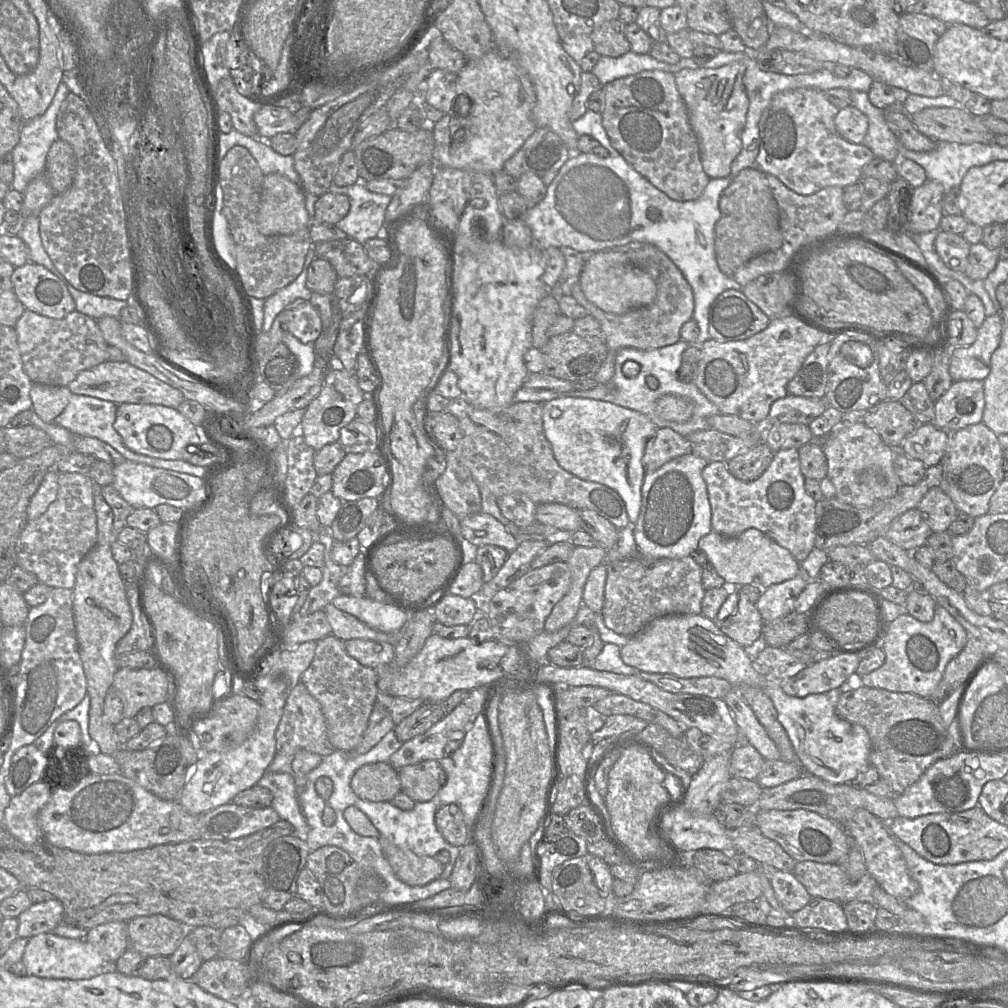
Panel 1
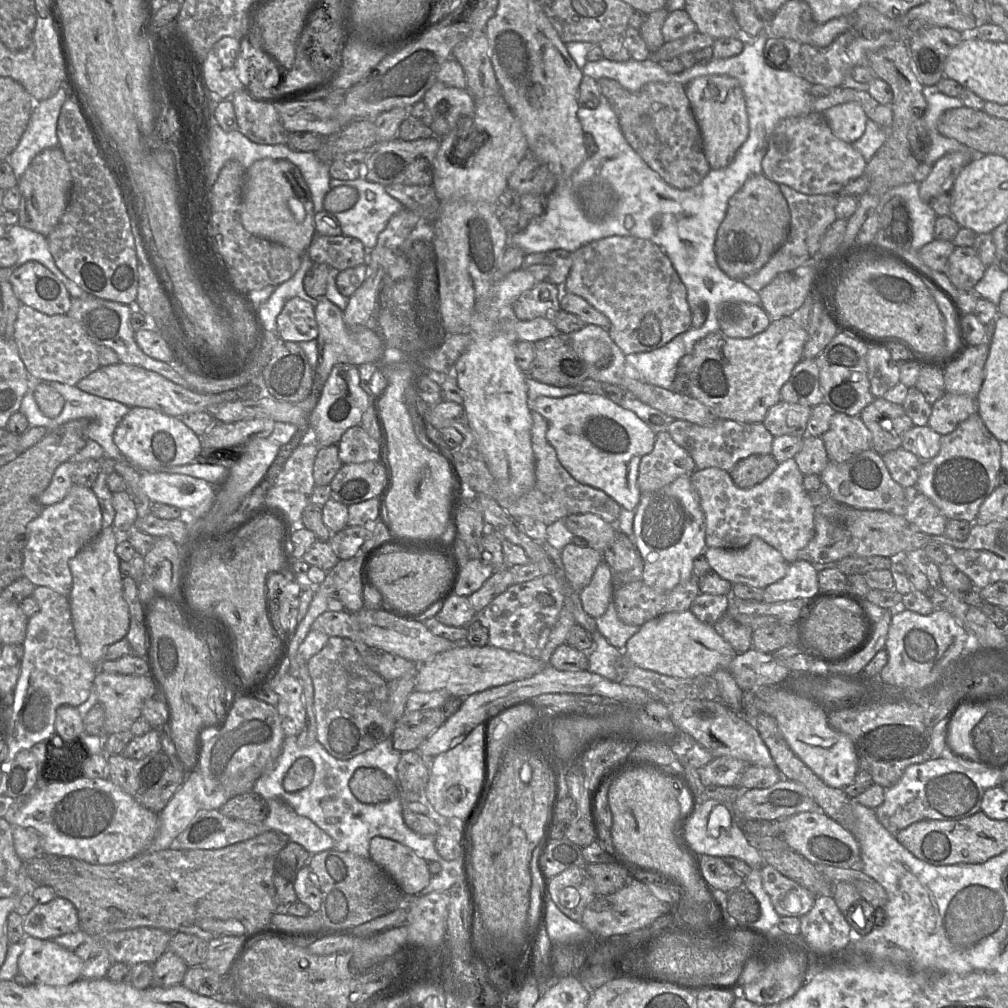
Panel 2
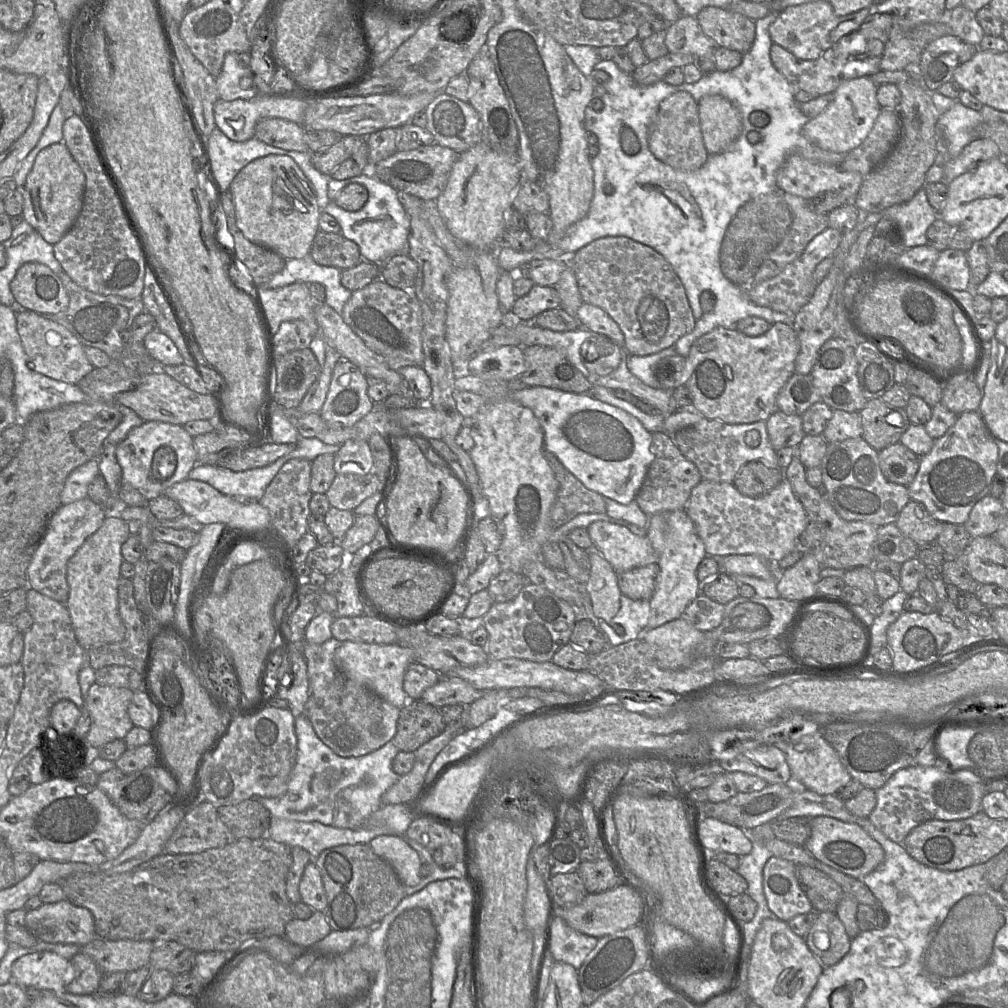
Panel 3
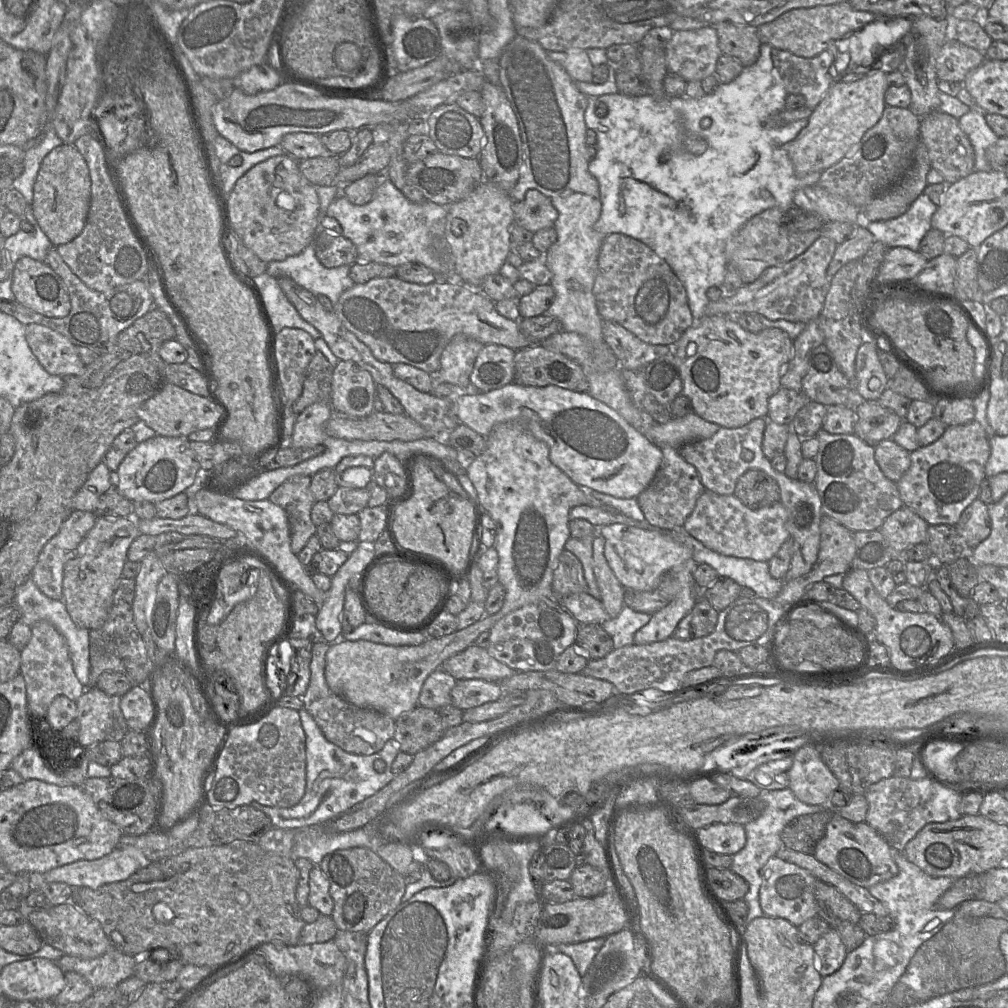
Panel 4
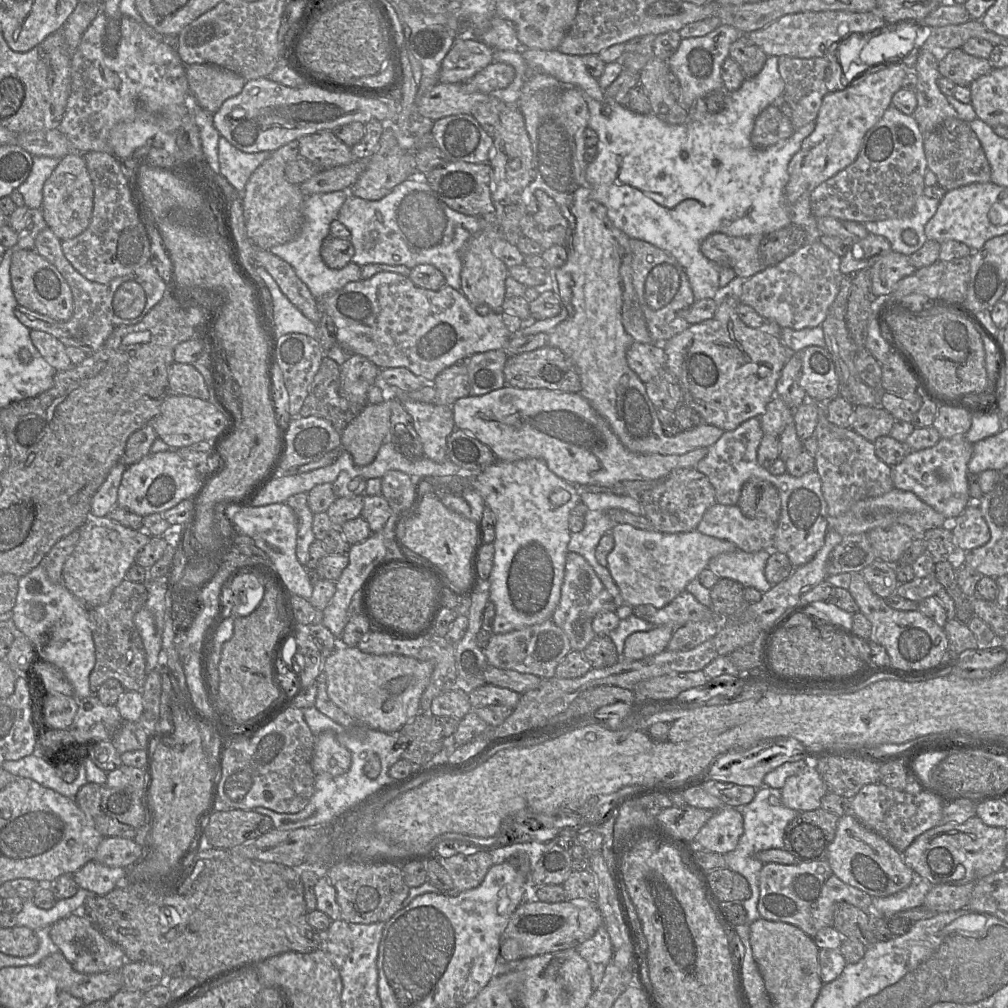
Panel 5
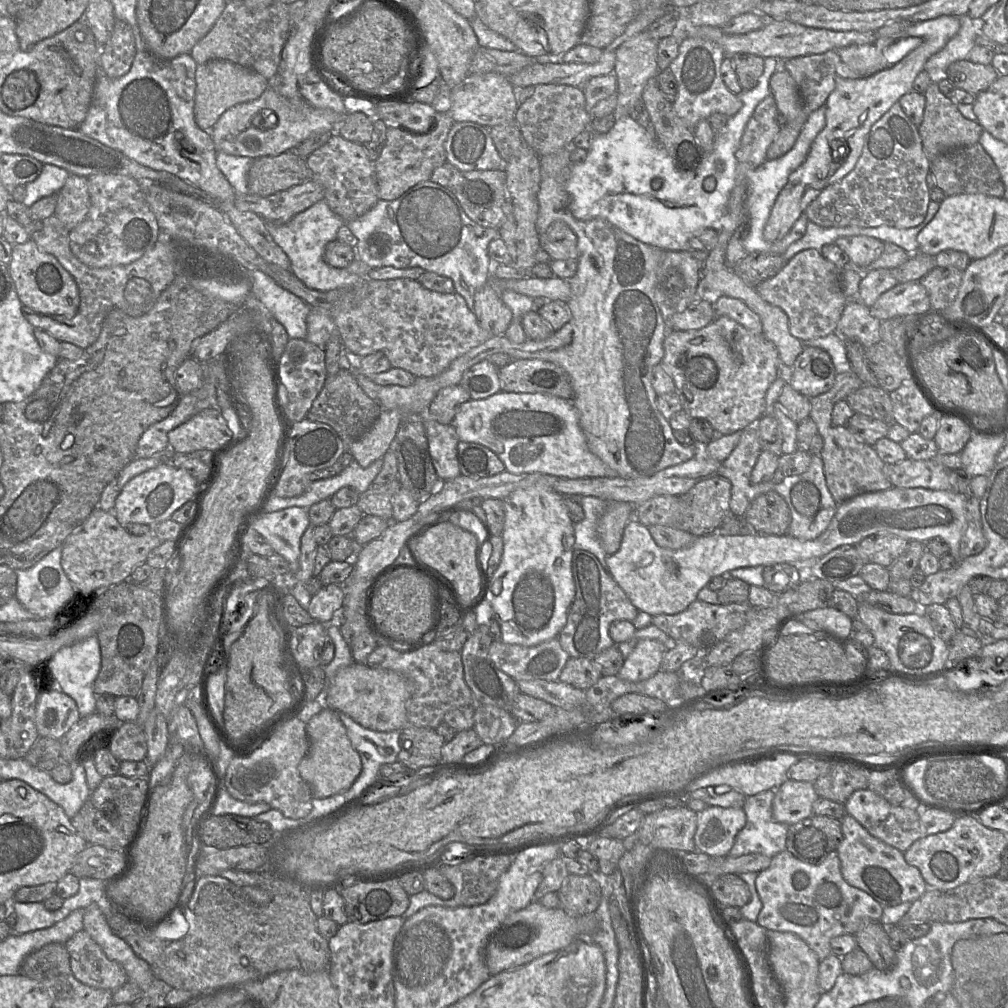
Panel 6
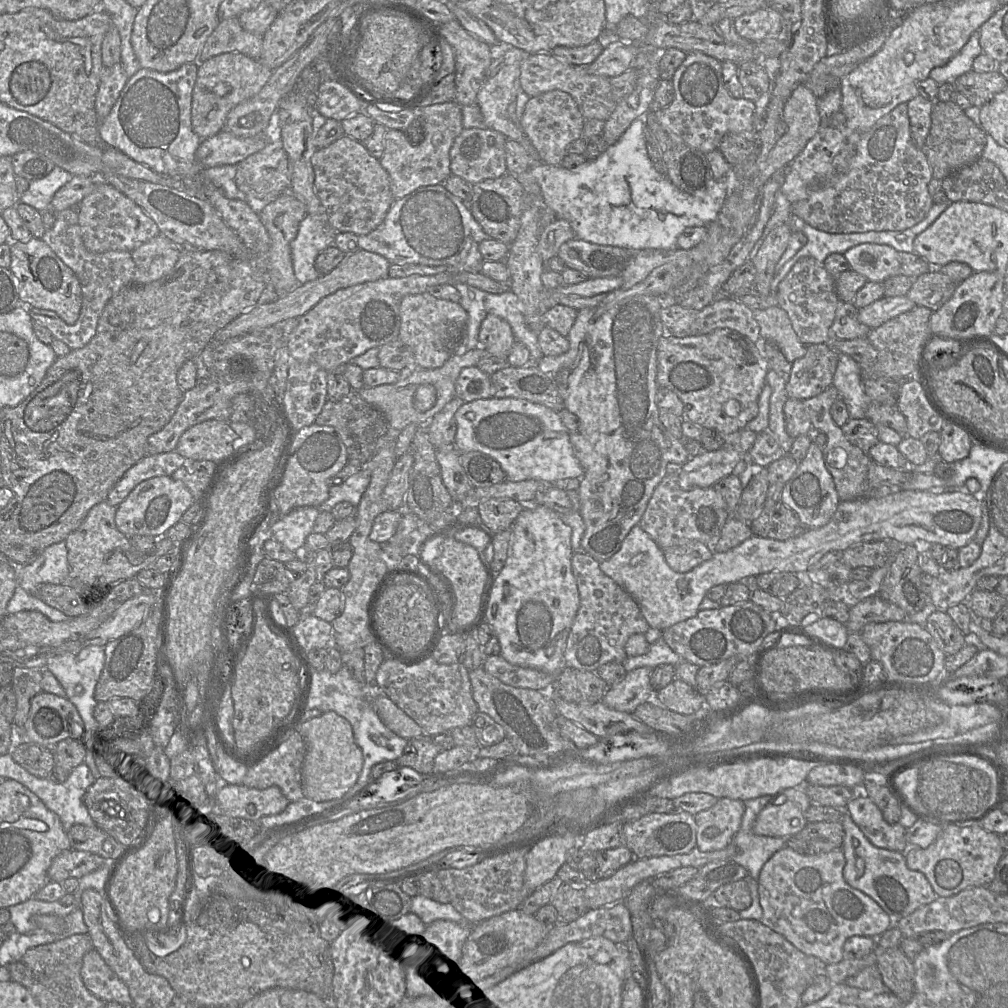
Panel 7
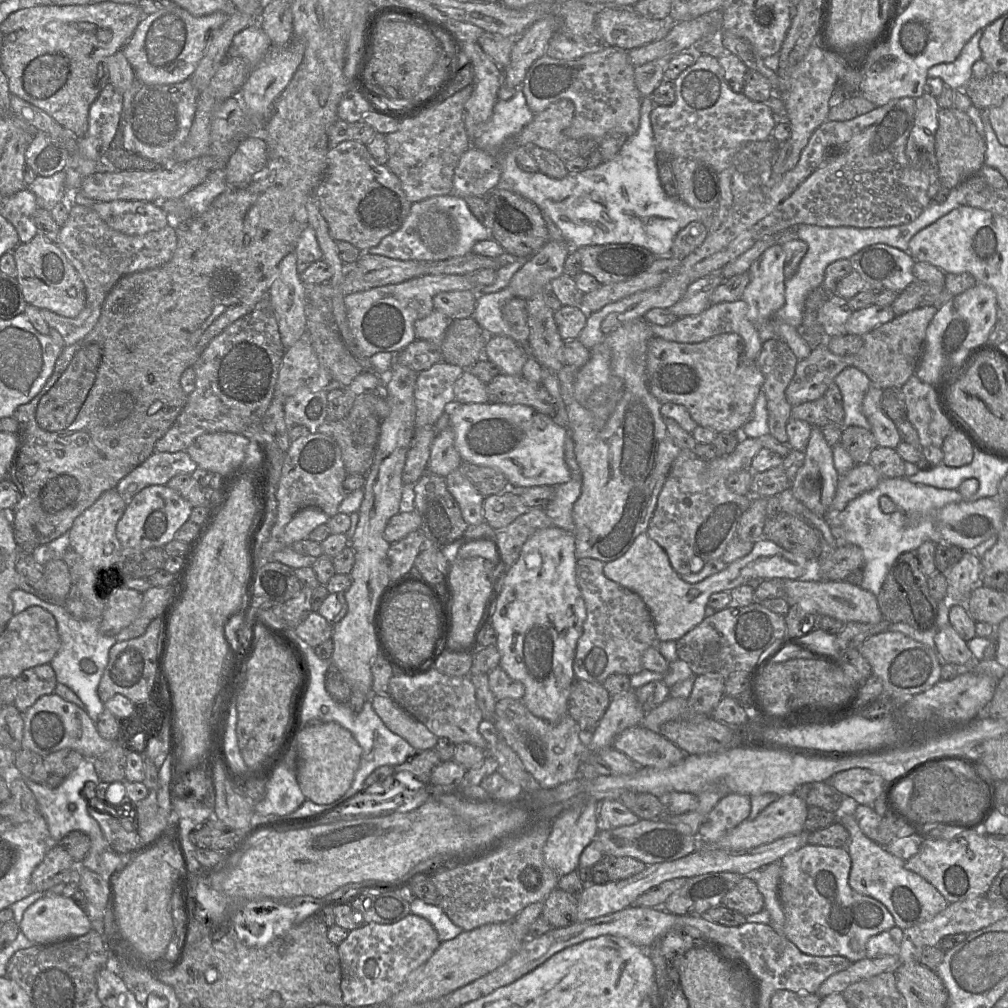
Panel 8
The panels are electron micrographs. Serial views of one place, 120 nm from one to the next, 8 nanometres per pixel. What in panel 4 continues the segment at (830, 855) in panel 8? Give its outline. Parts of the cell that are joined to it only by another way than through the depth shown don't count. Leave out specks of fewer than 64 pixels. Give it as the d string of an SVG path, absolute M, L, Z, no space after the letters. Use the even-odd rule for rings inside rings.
M775 855L762 867L761 878L759 901L765 915L784 918L796 927L818 915L818 905L814 896L817 879L809 871Z

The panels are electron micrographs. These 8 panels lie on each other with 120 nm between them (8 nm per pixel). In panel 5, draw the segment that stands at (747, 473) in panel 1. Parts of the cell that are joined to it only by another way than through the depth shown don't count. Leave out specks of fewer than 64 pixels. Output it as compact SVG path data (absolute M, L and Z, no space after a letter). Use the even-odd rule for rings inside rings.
M751 478L743 484L737 505L751 519L762 519L775 524L780 519L781 499L777 487L759 478Z

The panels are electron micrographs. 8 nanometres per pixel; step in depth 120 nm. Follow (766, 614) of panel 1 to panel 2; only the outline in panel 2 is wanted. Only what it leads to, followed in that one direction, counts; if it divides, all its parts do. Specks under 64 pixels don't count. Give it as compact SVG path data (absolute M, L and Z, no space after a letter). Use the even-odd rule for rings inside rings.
M797 560L789 564L786 576L763 589L763 602L778 603L797 598L806 599L821 589L818 571L811 562Z

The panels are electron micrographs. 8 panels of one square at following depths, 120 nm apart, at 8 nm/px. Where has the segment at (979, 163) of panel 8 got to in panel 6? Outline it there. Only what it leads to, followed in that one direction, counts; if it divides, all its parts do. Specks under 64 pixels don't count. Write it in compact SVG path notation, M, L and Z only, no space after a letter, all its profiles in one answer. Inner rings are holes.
M932 80L924 97L926 101L924 116L918 129L924 153L929 161L946 151L979 143L984 130L982 126L977 121L965 118L959 112L956 103L940 92L937 82Z

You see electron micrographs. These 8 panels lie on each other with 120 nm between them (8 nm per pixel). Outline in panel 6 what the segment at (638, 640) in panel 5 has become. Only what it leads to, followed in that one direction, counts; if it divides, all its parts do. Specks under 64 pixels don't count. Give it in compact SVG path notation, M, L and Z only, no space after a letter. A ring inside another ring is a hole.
M641 639L624 659L618 676L626 681L639 682L655 675L660 670L666 651L665 645L656 639Z

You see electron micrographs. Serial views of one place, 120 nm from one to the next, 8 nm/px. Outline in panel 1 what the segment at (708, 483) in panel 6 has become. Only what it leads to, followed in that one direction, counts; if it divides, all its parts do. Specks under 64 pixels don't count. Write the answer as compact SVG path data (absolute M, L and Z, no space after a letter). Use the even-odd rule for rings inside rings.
M669 427L658 428L654 437L647 441L642 463L647 474L675 458L690 453L692 446L687 437Z

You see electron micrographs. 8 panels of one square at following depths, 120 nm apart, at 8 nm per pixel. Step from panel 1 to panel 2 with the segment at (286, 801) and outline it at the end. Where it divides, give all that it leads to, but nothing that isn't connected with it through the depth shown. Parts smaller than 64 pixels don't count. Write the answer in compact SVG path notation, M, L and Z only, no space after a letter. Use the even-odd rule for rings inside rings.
M266 799L269 807L263 824L268 830L288 835L290 841L304 847L310 855L333 849L334 840L309 818L297 814L279 799Z

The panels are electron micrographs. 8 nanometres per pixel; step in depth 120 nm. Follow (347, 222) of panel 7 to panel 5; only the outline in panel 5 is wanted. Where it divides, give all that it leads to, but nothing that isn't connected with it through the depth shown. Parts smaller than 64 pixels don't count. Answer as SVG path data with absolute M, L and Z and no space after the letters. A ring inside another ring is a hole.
M322 131L298 138L299 156L320 169L329 169L354 162L351 147L343 143L333 131Z

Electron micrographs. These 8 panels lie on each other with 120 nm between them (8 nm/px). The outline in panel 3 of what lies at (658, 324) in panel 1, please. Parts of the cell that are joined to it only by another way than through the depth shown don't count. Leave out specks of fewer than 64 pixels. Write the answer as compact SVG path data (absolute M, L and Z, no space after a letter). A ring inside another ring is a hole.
M607 236L592 241L591 243L577 250L571 256L568 256L566 264L570 265L574 272L583 302L601 308L618 324L625 338L624 349L630 355L646 356L657 353L674 345L680 337L690 333L695 327L696 319L693 317L693 313L681 280L674 272L669 262L667 262L661 254L649 246L625 236Z

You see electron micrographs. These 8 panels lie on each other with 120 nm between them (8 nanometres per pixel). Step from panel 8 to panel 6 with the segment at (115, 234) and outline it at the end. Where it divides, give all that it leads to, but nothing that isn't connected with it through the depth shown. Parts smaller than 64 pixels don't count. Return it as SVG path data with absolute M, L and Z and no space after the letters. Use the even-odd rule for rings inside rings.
M55 215L43 220L43 228L30 233L30 239L41 251L53 255L72 275L79 290L79 308L72 319L67 318L64 322L57 322L44 314L23 311L22 314L34 328L47 332L59 342L72 343L83 350L86 349L98 339L103 321L110 311L119 309L135 318L146 314L177 275L180 247L169 240L168 236L162 236L161 232L154 246L139 259L126 265L93 268L82 263L72 253L69 246L69 230Z

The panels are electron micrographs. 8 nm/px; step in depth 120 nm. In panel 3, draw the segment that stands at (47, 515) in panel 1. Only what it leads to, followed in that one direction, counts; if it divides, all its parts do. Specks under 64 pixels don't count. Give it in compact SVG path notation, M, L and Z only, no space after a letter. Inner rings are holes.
M89 497L62 505L49 521L43 540L27 568L28 586L62 604L69 597L66 567L68 560L83 545L87 538L94 534L103 524L106 511Z

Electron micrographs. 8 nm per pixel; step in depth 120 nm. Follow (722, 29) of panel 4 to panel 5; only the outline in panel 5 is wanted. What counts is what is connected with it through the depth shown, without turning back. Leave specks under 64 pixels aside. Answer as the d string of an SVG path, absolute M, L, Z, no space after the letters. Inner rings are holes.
M746 34L731 44L729 56L739 64L746 79L757 76L768 57L760 47L748 40Z

